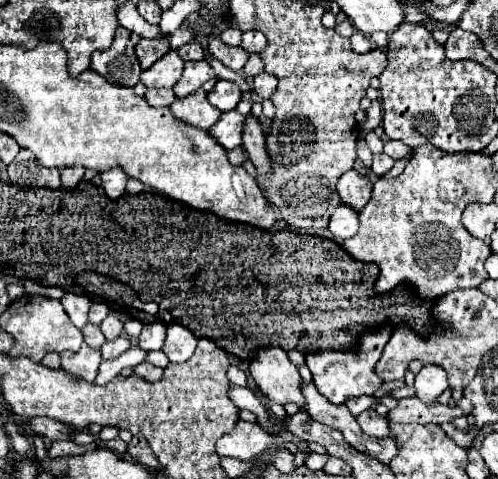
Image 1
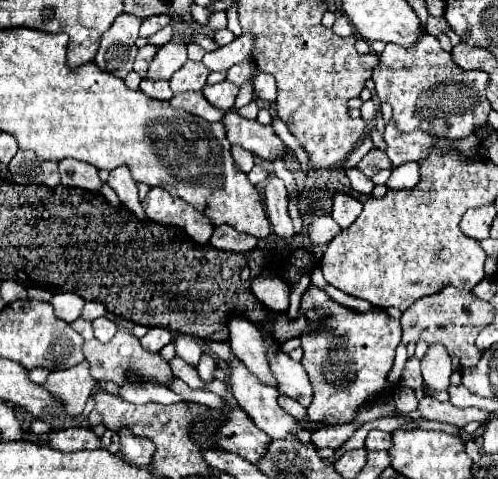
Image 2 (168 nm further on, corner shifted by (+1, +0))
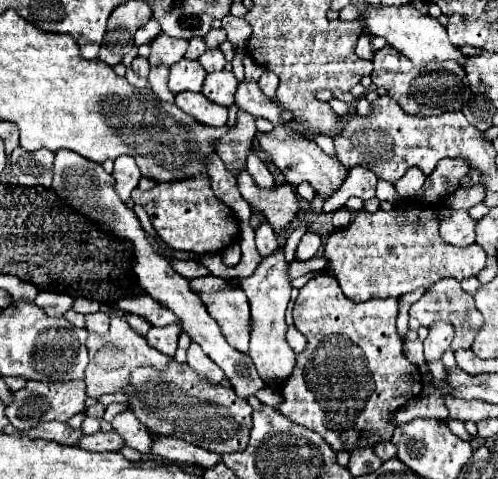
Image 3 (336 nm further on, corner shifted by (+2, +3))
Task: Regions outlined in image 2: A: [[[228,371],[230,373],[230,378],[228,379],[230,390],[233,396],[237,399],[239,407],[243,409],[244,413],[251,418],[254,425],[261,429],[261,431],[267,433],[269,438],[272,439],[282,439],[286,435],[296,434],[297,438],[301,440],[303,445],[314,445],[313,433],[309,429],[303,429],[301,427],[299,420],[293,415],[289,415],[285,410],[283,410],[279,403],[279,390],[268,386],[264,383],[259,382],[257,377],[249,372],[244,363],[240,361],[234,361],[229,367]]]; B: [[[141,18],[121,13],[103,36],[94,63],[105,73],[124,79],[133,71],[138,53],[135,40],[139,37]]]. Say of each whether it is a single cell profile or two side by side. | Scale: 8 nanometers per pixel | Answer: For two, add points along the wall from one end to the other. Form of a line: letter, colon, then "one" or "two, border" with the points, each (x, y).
A: one
B: one

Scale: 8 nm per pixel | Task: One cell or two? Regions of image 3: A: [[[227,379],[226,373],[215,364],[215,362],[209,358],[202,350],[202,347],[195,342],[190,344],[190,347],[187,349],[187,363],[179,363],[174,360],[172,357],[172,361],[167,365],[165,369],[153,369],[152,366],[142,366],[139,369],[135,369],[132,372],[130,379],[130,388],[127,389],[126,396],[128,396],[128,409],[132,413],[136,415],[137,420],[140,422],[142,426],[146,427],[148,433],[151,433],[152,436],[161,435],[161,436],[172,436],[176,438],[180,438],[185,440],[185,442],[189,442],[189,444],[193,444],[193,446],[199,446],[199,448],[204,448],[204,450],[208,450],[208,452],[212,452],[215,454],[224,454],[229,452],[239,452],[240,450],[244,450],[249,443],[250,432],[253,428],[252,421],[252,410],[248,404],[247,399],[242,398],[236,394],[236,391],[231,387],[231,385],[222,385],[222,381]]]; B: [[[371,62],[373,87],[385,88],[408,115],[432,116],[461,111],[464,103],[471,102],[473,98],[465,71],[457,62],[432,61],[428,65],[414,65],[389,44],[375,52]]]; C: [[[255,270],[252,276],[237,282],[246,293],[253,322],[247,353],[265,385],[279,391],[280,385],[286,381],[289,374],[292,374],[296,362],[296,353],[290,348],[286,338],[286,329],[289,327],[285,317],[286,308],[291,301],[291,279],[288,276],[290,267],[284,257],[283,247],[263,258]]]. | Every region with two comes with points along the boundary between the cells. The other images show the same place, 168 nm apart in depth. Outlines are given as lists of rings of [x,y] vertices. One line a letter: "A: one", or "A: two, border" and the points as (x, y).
A: two, border (186, 363), (210, 381), (220, 383)
B: one
C: one

